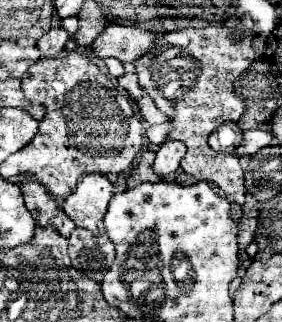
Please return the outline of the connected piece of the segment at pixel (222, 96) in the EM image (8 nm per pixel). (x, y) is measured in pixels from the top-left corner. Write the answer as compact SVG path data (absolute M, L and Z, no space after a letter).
M244 17L240 21L242 37L236 37L236 29L224 25L210 25L202 29L176 29L168 31L156 41L156 45L134 61L140 85L148 89L154 103L162 113L172 117L172 139L186 143L188 151L182 159L182 171L196 181L212 181L224 193L228 201L244 203L246 183L244 171L234 153L212 151L208 145L210 133L226 121L240 121L246 113L244 101L236 95L236 79L250 67L256 59L252 47L252 19Z

